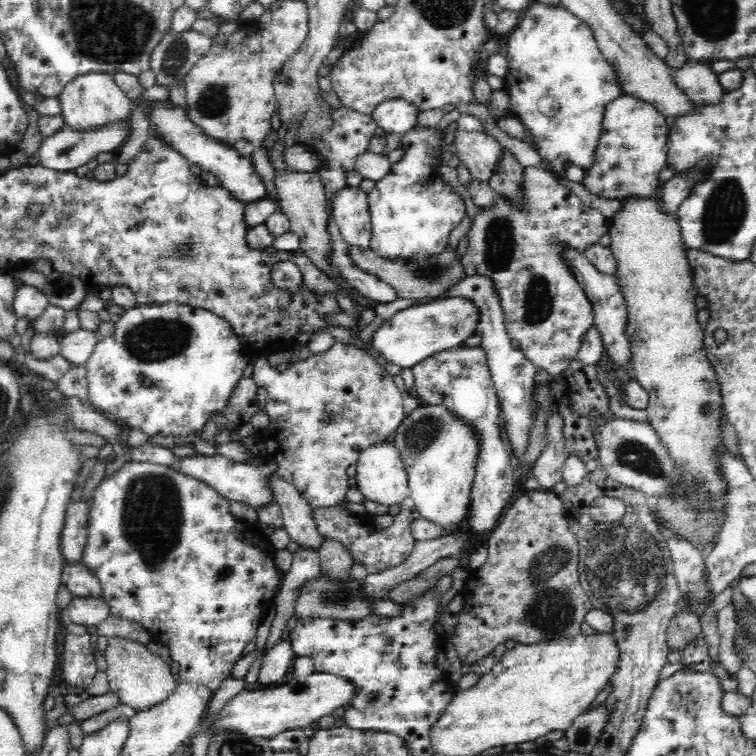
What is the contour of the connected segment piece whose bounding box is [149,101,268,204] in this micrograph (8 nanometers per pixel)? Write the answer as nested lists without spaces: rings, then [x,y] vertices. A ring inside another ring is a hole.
[[[152,101],[149,108],[149,124],[149,132],[156,129],[158,135],[164,137],[168,143],[172,143],[172,147],[177,149],[190,164],[197,164],[202,171],[212,172],[218,177],[218,184],[230,191],[239,202],[246,204],[260,202],[268,195],[252,157],[242,157],[232,145],[206,136],[202,128],[188,118],[186,110],[182,107],[169,106],[166,101]]]

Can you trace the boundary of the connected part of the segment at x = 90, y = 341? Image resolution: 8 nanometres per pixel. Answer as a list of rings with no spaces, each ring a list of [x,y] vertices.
[[[82,328],[76,332],[64,333],[60,338],[60,355],[72,365],[84,365],[94,353],[98,342],[96,333]]]

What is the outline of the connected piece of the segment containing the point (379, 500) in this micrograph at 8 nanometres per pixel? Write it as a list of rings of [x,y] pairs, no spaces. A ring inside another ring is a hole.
[[[380,441],[378,444],[372,444],[365,448],[356,462],[356,472],[356,486],[362,492],[365,500],[372,500],[376,504],[384,504],[384,506],[389,507],[394,506],[394,504],[402,504],[402,500],[409,496],[404,461],[393,442]]]

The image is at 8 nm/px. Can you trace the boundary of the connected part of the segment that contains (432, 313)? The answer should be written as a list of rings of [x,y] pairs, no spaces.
[[[455,297],[413,305],[400,310],[373,335],[372,345],[388,362],[411,368],[438,352],[461,347],[479,331],[480,312],[470,301]]]

